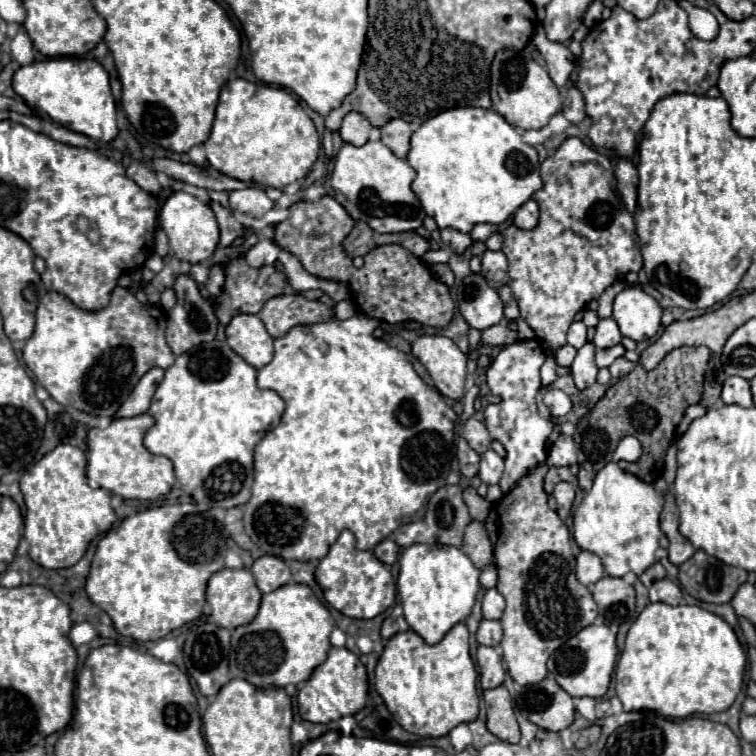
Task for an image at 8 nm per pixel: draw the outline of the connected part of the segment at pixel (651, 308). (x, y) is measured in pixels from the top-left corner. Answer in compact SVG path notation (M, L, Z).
M627 288L617 294L613 302L613 320L619 324L623 336L643 342L657 334L661 326L663 308L655 298L641 288Z

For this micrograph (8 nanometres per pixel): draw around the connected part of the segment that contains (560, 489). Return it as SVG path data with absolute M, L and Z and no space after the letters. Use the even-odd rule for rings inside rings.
M559 482L553 490L553 496L557 500L557 514L561 516L561 520L565 520L571 512L571 506L573 506L573 500L575 500L575 490L569 482Z

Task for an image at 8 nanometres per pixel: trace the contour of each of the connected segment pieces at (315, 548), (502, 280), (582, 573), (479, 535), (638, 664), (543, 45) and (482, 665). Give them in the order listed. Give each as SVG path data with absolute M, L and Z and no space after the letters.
M355 314L347 320L327 320L307 326L295 326L285 336L275 340L275 356L273 360L263 366L257 372L257 384L259 388L267 388L277 392L287 408L283 412L281 422L269 430L263 440L255 446L253 461L253 486L251 486L251 500L243 506L243 524L247 536L265 552L271 556L279 556L283 560L319 560L327 554L329 546L335 542L335 538L343 530L351 530L357 538L359 550L371 550L375 548L383 538L387 538L397 526L407 522L419 522L427 510L427 502L435 490L439 490L445 484L445 478L451 468L451 446L453 446L453 426L457 420L455 410L443 400L439 390L427 386L421 376L413 370L407 356L389 346L383 340L373 338L373 330L381 326L379 320L369 318L365 314Z
M487 250L481 256L481 266L483 266L481 272L491 286L503 286L509 282L509 262L503 252Z
M581 552L581 554L577 556L575 574L577 574L577 580L579 580L583 586L595 584L599 578L603 578L603 564L601 564L599 556L593 554L593 552Z
M471 522L467 526L461 550L471 558L475 568L483 570L489 564L489 560L493 558L493 548L487 538L487 530L483 522Z
M649 604L637 616L627 632L625 650L615 668L615 694L623 702L625 712L653 710L665 718L687 718L691 714L713 714L727 710L743 684L747 656L733 628L719 616L699 606L667 606Z
M541 26L535 30L533 42L535 42L537 50L541 52L543 60L547 62L547 70L549 70L551 80L559 88L563 88L567 84L567 80L569 80L571 70L575 68L575 56L569 52L567 46L557 44L557 42L549 42Z
M479 646L477 648L477 666L479 666L479 682L481 688L495 688L503 684L505 678L505 668L501 656L495 652L495 648L489 646Z

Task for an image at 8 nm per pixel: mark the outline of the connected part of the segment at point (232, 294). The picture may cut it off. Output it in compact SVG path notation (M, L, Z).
M241 254L239 258L231 260L225 264L225 284L223 284L223 292L217 296L215 300L215 312L217 318L223 326L227 326L227 322L231 322L231 318L239 312L245 314L257 314L261 312L263 304L273 298L273 296L281 296L281 294L293 294L293 288L289 286L283 268L279 266L261 266L261 268L251 268L245 260L245 256Z

